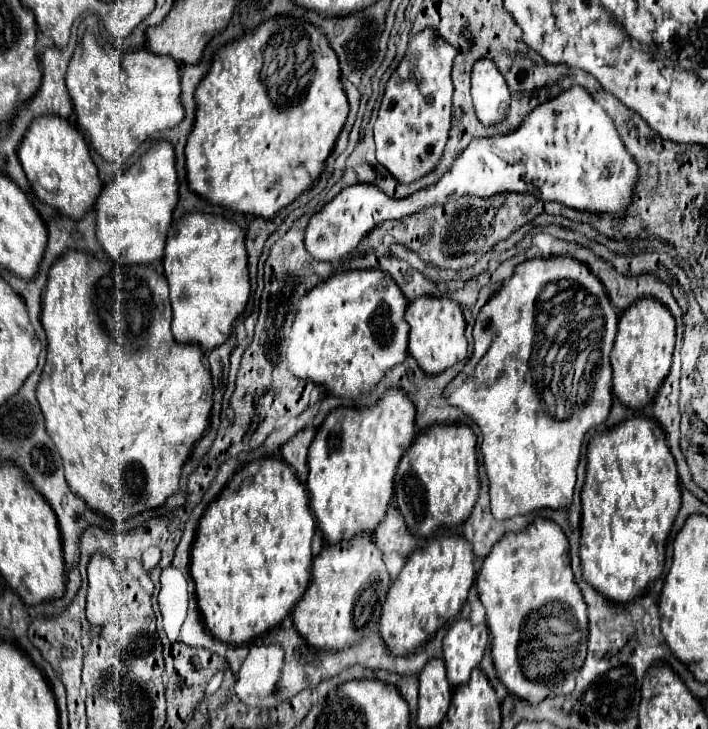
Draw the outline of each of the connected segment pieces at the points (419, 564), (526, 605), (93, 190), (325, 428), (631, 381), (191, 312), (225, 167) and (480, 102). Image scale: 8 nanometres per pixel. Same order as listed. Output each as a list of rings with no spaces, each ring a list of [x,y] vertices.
[[[442,529],[442,533],[436,533],[426,547],[416,549],[406,559],[396,583],[388,589],[382,607],[380,635],[388,649],[394,655],[410,655],[428,639],[428,635],[434,637],[434,633],[462,609],[474,577],[474,551],[470,549],[470,543],[450,529]]]
[[[538,517],[524,531],[508,533],[506,537],[502,537],[492,547],[478,573],[476,589],[478,599],[486,609],[486,623],[492,637],[492,661],[496,667],[496,675],[512,695],[526,699],[528,703],[540,703],[546,697],[572,693],[576,675],[584,665],[588,617],[582,593],[574,583],[568,553],[570,547],[562,529],[554,521]]]
[[[58,115],[36,117],[22,137],[18,159],[38,199],[56,207],[72,219],[80,219],[88,209],[92,209],[96,197],[100,195],[102,181],[90,157],[88,141],[84,133],[68,119],[62,119]]]
[[[394,389],[394,393],[386,393],[386,397],[380,397],[374,405],[370,405],[370,407],[362,407],[362,409],[348,409],[348,411],[344,411],[344,413],[340,413],[340,407],[338,409],[332,409],[330,413],[328,413],[328,417],[326,417],[326,421],[322,423],[322,427],[318,429],[318,433],[316,433],[316,437],[314,437],[314,441],[312,441],[312,445],[310,445],[310,449],[308,449],[308,481],[306,481],[306,489],[308,489],[308,493],[310,493],[310,509],[312,509],[312,513],[314,513],[314,517],[316,517],[316,521],[318,521],[318,527],[320,527],[320,531],[322,531],[322,535],[324,535],[324,539],[328,541],[328,543],[338,543],[338,541],[342,541],[342,539],[350,539],[350,537],[354,537],[356,533],[370,533],[370,531],[374,531],[374,527],[380,523],[380,519],[384,517],[384,513],[386,513],[386,509],[388,509],[388,503],[390,503],[390,497],[392,497],[392,491],[394,491],[394,475],[396,475],[396,467],[398,467],[398,463],[400,463],[400,457],[404,455],[404,451],[410,447],[410,443],[412,443],[412,439],[414,439],[414,413],[416,413],[416,409],[414,409],[414,403],[404,395],[404,393],[398,393],[398,389]]]
[[[640,297],[638,301],[634,301],[620,315],[618,333],[610,357],[614,369],[612,389],[622,405],[640,409],[654,399],[658,387],[662,385],[672,365],[672,351],[674,351],[674,319],[666,305],[654,301],[654,297]]]
[[[186,213],[172,223],[164,251],[164,273],[170,285],[172,301],[172,333],[178,343],[196,341],[204,351],[210,351],[226,341],[234,321],[244,313],[250,297],[248,261],[244,247],[244,231],[230,219],[206,213]]]
[[[274,17],[270,21],[262,21],[262,25],[258,25],[258,29],[254,29],[254,33],[246,33],[244,37],[234,39],[232,43],[220,47],[218,53],[214,53],[210,73],[206,73],[206,77],[202,79],[202,85],[198,85],[198,93],[194,93],[194,101],[198,101],[198,109],[196,109],[194,129],[186,143],[186,169],[188,169],[190,189],[216,205],[224,205],[232,211],[250,213],[250,215],[256,215],[262,219],[272,219],[282,207],[286,207],[302,191],[312,187],[312,183],[322,173],[324,161],[332,153],[334,143],[346,123],[346,117],[348,117],[348,99],[340,85],[340,69],[338,69],[336,53],[330,49],[326,35],[318,27],[314,27],[312,23],[308,23],[304,19],[296,19],[296,17]]]
[[[478,59],[470,73],[470,95],[478,119],[484,125],[500,123],[510,105],[508,85],[492,59]]]

